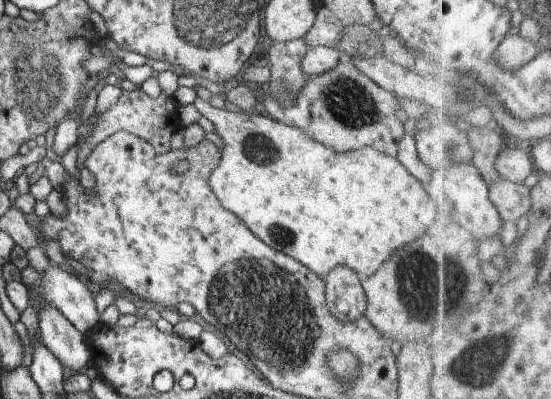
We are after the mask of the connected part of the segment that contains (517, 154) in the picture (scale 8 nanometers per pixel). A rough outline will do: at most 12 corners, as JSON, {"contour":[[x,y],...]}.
{"contour":[[520,143],[497,159],[503,179],[523,184],[533,173],[530,154]]}

